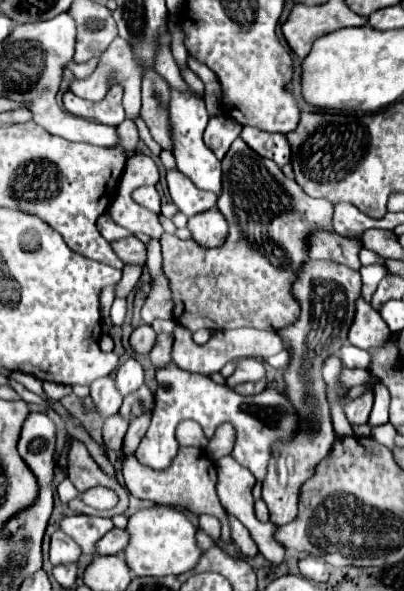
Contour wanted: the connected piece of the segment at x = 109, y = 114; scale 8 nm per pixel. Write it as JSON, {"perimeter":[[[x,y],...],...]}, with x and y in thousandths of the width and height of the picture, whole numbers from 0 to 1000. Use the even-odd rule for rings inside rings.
{"perimeter":[[[280,144],[260,164],[260,171],[230,174],[230,171],[205,171],[200,164],[181,161],[176,154],[166,154],[156,161],[156,178],[171,191],[220,201],[220,205],[240,205],[240,208],[260,208],[260,212],[295,212],[309,205],[309,191],[304,191],[304,147],[300,144]]]}

